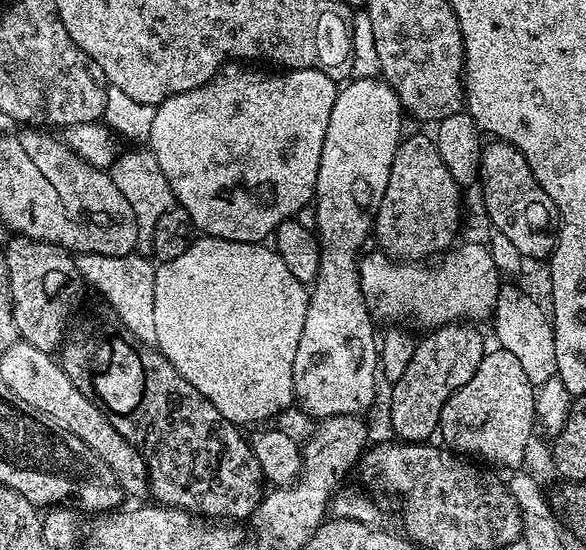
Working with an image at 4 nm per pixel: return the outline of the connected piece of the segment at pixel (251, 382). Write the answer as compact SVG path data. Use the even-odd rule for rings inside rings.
M201 236L193 240L192 246L178 259L163 262L156 270L154 279L154 331L156 332L155 348L176 370L202 394L227 421L234 422L237 427L244 425L255 426L257 423L271 422L284 409L289 408L294 401L294 355L298 352L298 339L302 339L302 323L306 323L306 307L308 306L309 290L306 286L290 275L290 267L282 263L275 248L264 243L253 243L250 241L227 241L221 237Z

